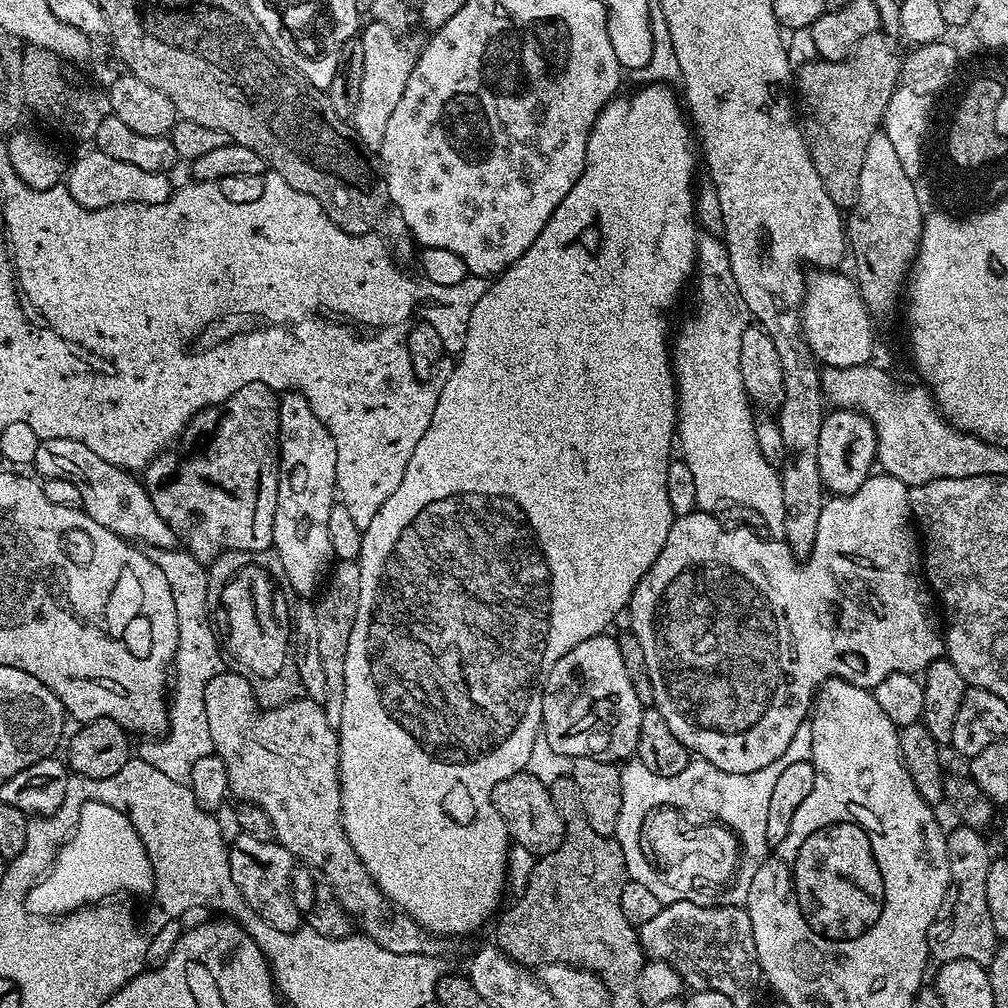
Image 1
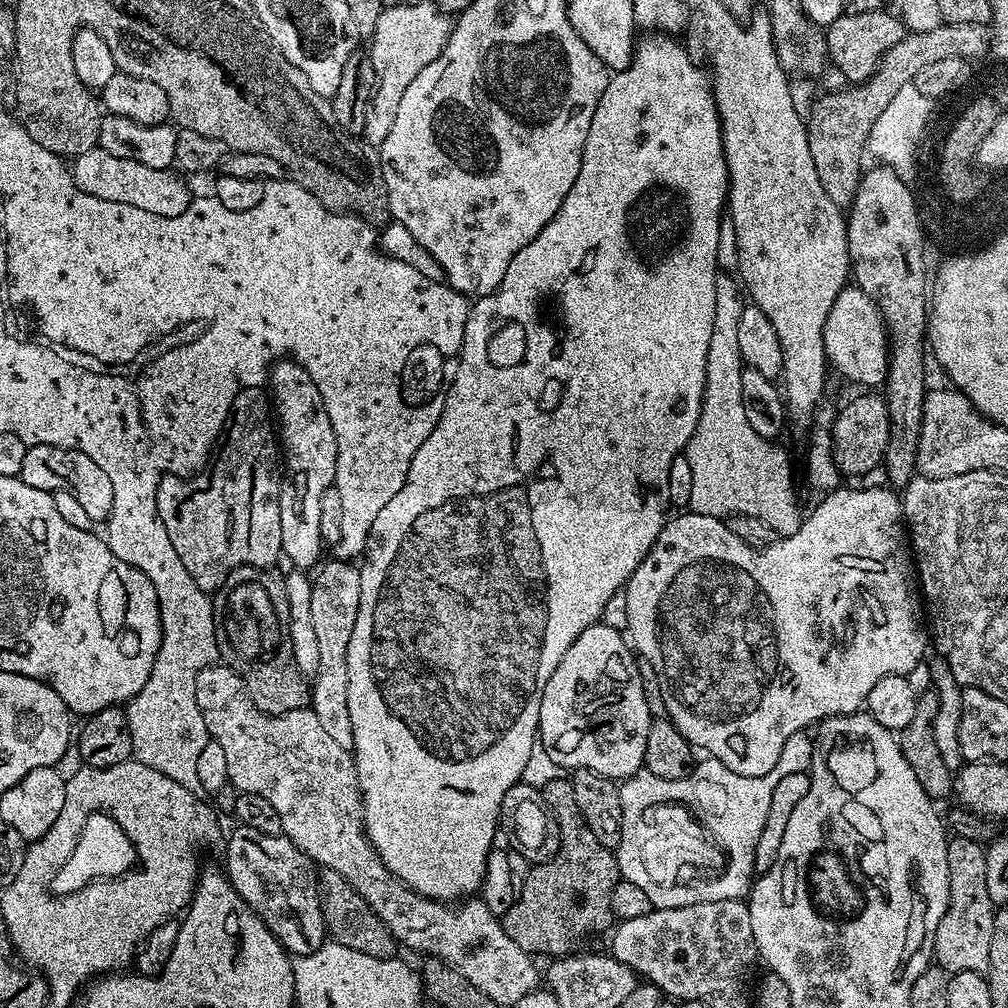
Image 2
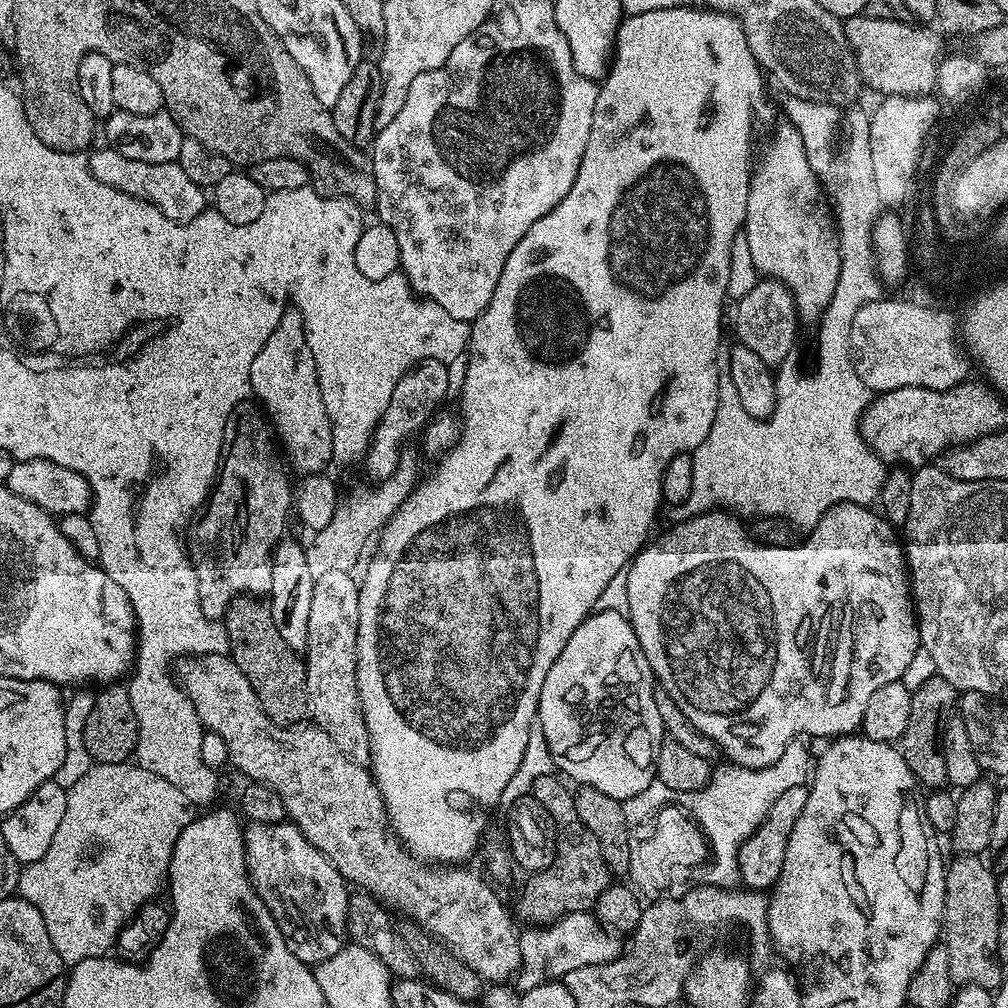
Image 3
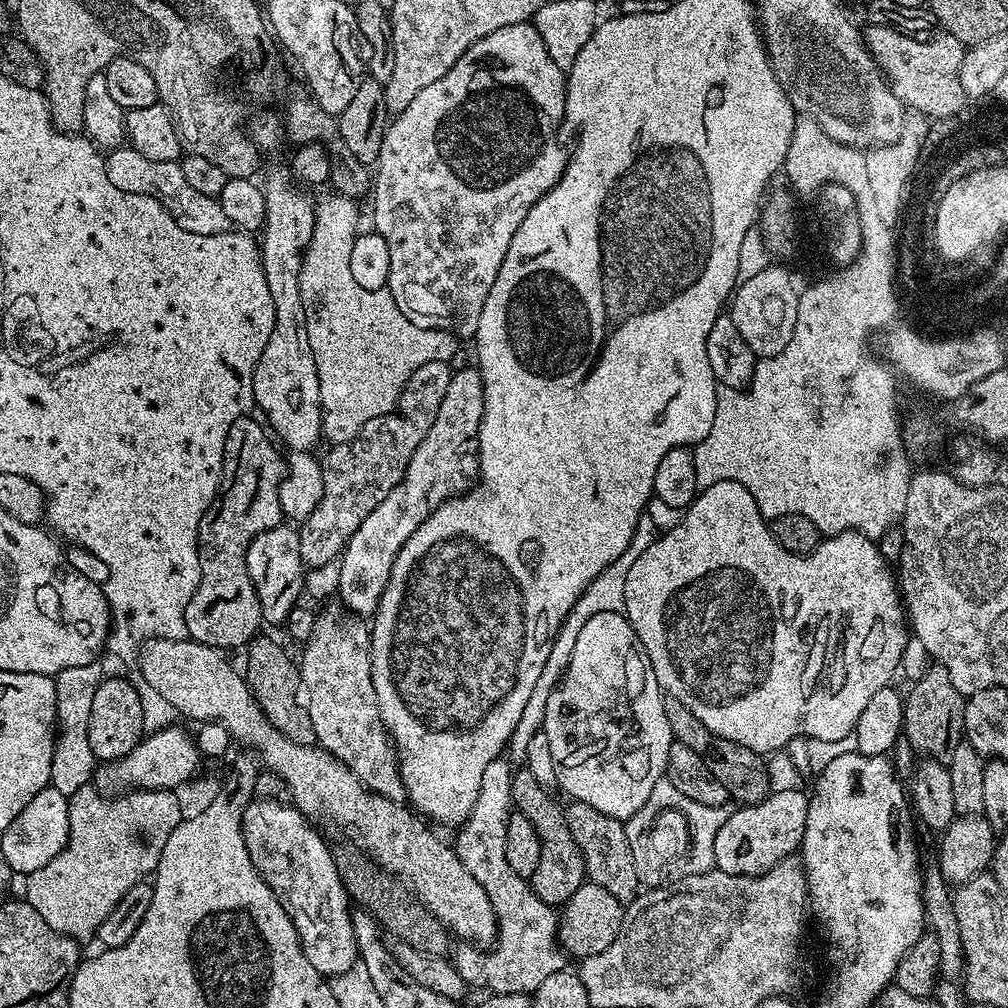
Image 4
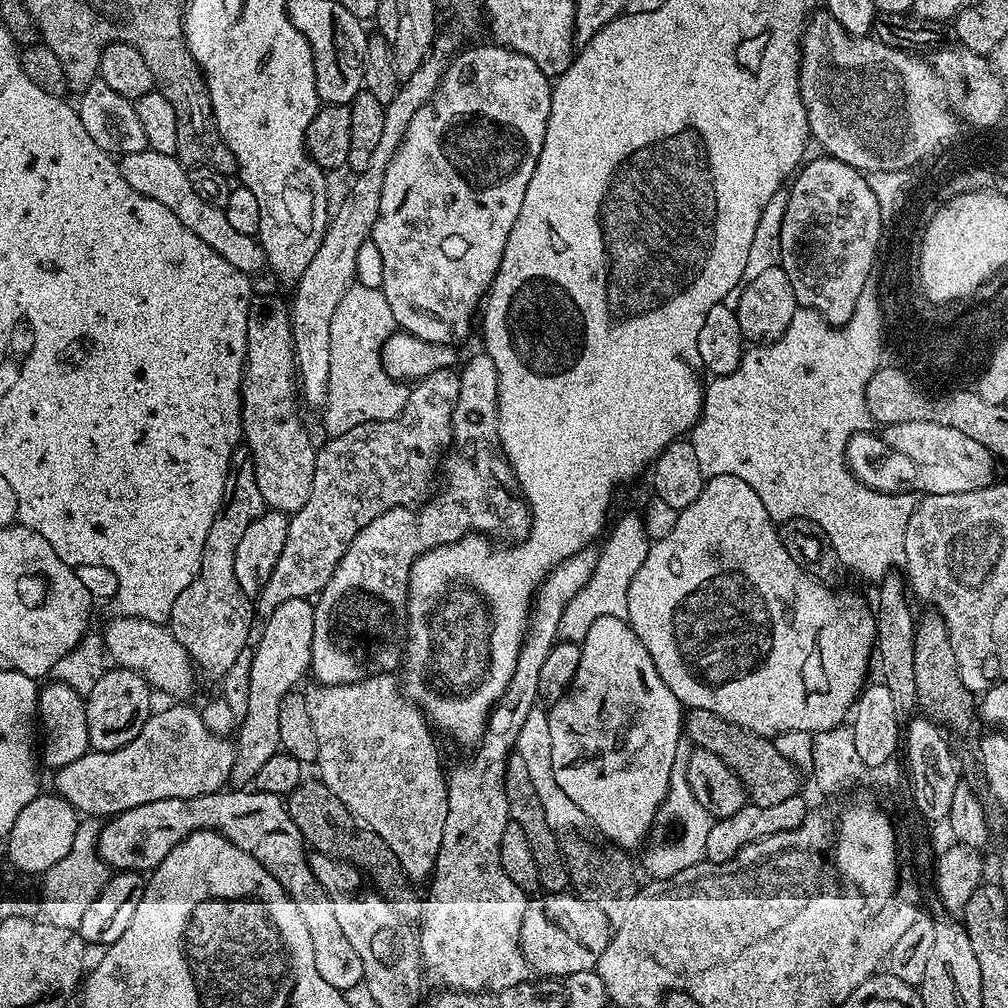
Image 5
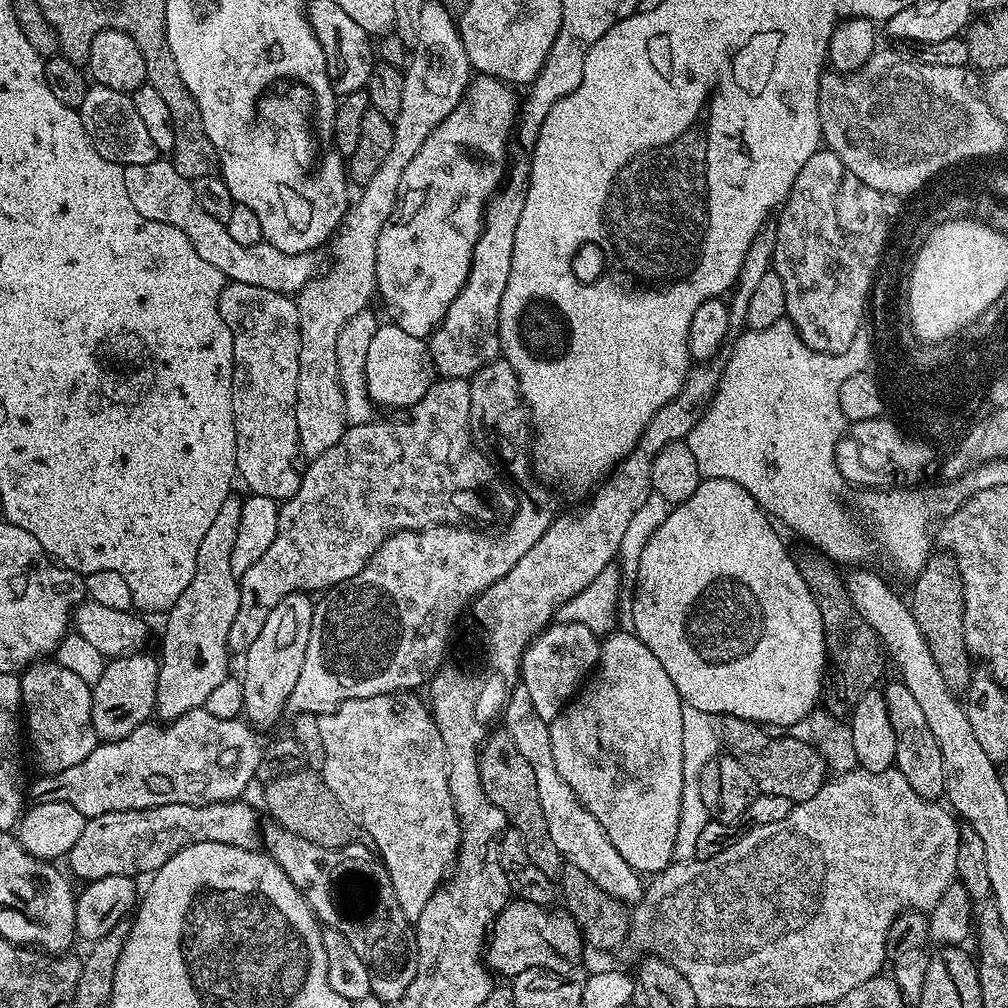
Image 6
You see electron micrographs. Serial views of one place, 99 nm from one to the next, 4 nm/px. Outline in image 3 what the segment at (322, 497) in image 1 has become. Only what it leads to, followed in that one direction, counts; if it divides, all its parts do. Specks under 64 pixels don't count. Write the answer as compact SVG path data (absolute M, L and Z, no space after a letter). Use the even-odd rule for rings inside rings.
M285 307L278 326L274 326L270 338L266 338L266 346L258 350L258 358L250 365L249 382L253 397L262 405L282 445L287 463L291 467L293 464L301 477L323 473L327 469L324 467L334 460L332 423L326 414L326 402L322 402L314 354L308 345L308 329L304 327L304 316L299 308Z

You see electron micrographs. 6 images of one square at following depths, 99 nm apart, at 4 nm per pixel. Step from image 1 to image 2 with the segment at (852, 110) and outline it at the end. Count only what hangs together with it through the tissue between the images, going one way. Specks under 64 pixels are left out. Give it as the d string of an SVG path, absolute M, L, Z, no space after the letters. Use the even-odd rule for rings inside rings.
M943 23L938 26L938 30L926 30L926 34L908 32L903 40L898 41L881 58L876 72L869 80L844 86L846 88L840 88L837 92L828 92L813 103L811 112L806 116L810 158L814 158L818 182L822 182L822 190L826 190L830 202L844 210L854 200L865 167L870 130L874 130L878 114L890 106L894 94L898 94L902 86L913 83L915 75L921 73L921 69L930 62L941 61L942 58L958 58L963 62L979 60L985 47L986 27L986 24Z

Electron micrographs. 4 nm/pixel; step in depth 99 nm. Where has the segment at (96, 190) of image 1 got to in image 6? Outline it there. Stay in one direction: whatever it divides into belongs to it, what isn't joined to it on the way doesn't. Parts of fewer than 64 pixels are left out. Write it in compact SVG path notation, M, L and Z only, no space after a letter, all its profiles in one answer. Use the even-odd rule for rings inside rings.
M159 158L145 165L125 167L124 181L126 194L130 194L130 202L134 202L134 210L138 210L142 218L182 230L190 238L194 250L198 250L198 255L210 262L210 266L218 266L218 270L222 270L222 274L231 282L246 282L246 286L262 286L262 290L274 290L284 296L292 296L301 292L317 275L317 257L313 253L286 254L267 242L254 246L241 246L239 242L234 242L228 233L227 223L210 218L210 214L198 206L192 181L182 178L182 174L174 170L171 159Z

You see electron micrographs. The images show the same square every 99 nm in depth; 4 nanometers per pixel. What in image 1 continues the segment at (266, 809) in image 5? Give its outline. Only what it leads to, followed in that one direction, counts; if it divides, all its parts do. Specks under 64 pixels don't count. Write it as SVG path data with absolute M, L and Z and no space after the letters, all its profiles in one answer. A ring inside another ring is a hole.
M243 831L238 838L230 841L228 854L230 874L250 908L277 930L293 932L299 929L302 924L302 908L296 905L296 896L292 893L293 856L275 839L263 841Z

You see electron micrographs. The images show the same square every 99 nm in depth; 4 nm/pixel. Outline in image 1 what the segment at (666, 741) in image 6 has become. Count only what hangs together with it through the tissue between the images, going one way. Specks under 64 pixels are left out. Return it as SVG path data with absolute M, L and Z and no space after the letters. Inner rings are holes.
M601 634L578 642L578 646L554 662L544 680L542 735L558 754L627 761L636 755L643 713L615 635Z

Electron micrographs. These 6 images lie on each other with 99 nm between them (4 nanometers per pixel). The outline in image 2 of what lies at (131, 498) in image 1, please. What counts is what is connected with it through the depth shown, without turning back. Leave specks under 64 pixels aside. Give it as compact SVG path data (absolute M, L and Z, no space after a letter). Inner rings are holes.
M31 445L25 454L19 477L22 482L26 482L26 486L34 486L35 489L50 493L66 487L77 498L94 524L107 521L112 510L113 487L110 478L103 473L100 466L92 464L90 458L76 448Z

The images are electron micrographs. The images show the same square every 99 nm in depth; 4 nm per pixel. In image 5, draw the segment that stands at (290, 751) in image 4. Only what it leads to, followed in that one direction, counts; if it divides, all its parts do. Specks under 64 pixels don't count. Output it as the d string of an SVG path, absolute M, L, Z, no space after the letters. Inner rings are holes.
M123 614L115 618L117 620L110 621L108 629L103 629L102 632L104 650L111 663L142 674L142 678L146 678L146 682L151 684L157 693L165 692L168 696L176 696L172 698L177 701L187 701L187 696L196 688L196 680L192 677L194 665L186 646L182 646L178 638L174 638L171 627L150 622L146 618Z

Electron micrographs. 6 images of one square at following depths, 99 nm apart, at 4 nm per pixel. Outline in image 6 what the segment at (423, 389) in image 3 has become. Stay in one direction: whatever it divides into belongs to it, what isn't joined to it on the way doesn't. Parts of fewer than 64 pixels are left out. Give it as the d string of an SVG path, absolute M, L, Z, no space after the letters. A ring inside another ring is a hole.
M437 379L430 386L430 390L426 390L426 394L422 394L422 398L410 409L407 416L408 420L402 421L401 424L376 424L377 422L369 422L345 427L342 438L338 442L334 442L334 446L330 446L330 450L313 456L307 461L308 468L306 464L300 477L298 490L289 500L283 501L279 505L278 530L274 537L274 542L267 547L266 554L262 555L262 558L259 558L254 566L251 566L250 569L246 570L238 578L240 605L238 606L238 614L234 617L234 623L230 626L230 634L228 635L229 653L236 654L237 652L237 654L243 654L250 650L250 646L254 646L254 642L258 639L258 634L262 631L266 618L270 618L270 610L274 610L274 606L278 606L278 602L282 602L282 598L286 598L291 592L312 590L308 588L327 590L336 584L341 584L350 578L354 578L367 566L370 558L382 546L382 542L386 542L386 538L390 538L395 532L419 532L422 528L434 528L437 524L460 526L465 522L488 522L493 519L494 514L484 514L484 512L482 514L472 514L472 510L484 508L484 504L490 499L489 486L493 483L493 480L486 478L487 484L480 484L480 494L476 494L476 488L474 488L476 486L476 476L478 476L478 472L482 474L480 460L485 456L485 453L477 447L472 439L470 386L468 385L468 380Z

